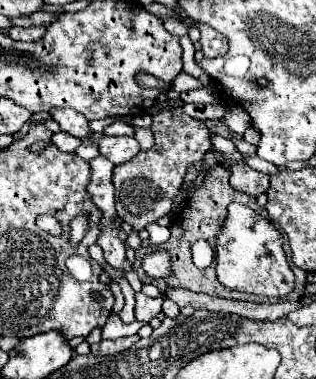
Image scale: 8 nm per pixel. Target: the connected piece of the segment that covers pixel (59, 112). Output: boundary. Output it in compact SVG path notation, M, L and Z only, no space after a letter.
M53 109L49 113L59 123L61 131L65 131L73 137L79 137L79 139L87 139L91 135L89 121L81 113L73 111L73 109Z

